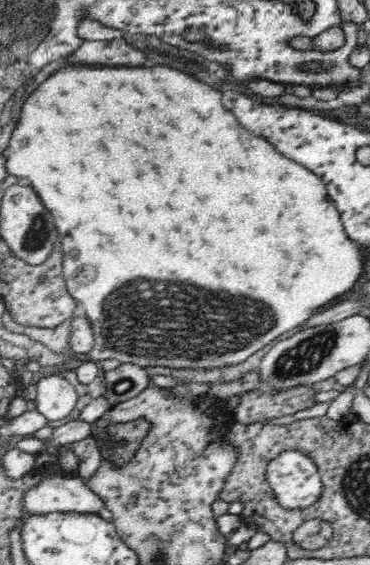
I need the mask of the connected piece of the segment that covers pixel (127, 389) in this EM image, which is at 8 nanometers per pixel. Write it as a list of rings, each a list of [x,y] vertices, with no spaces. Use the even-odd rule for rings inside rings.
[[[136,361],[122,363],[117,368],[106,371],[103,379],[102,396],[111,405],[133,399],[139,395],[149,383],[149,370],[137,365]]]

